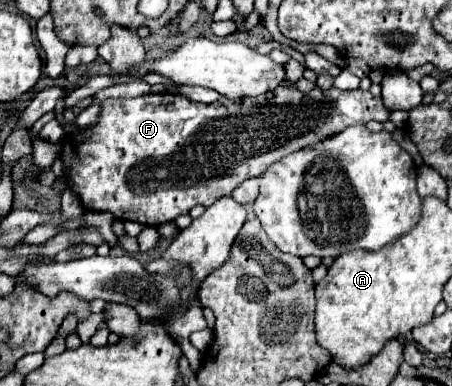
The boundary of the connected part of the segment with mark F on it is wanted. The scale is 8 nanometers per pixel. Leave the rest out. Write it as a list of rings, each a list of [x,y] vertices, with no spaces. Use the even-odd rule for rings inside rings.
[[[278,85],[270,95],[280,99],[280,105],[266,105],[258,97],[242,97],[230,101],[220,97],[216,103],[196,103],[182,95],[172,93],[148,93],[136,99],[106,99],[100,107],[98,123],[74,129],[64,135],[60,159],[64,177],[68,177],[70,189],[80,197],[80,203],[88,211],[112,213],[120,221],[136,221],[142,225],[162,225],[186,215],[196,205],[212,205],[218,197],[230,195],[242,181],[260,177],[274,161],[302,147],[314,145],[340,133],[342,129],[370,119],[384,123],[390,111],[384,107],[382,97],[374,97],[370,91],[342,91],[338,87],[320,89],[318,85],[310,93],[302,93],[288,85]]]

